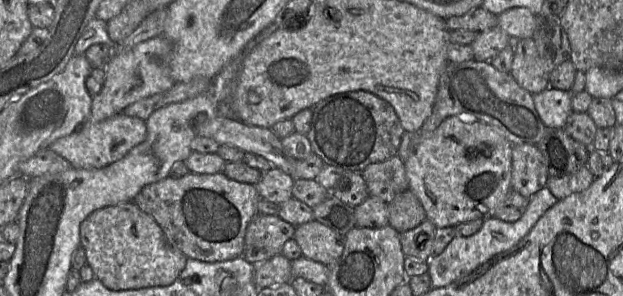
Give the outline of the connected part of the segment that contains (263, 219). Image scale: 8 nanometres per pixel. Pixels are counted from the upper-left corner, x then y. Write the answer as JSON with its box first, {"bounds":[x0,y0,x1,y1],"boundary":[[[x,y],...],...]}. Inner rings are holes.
{"bounds":[243,213,295,265],"boundary":[[[258,213],[247,227],[243,257],[256,265],[281,254],[284,244],[294,237],[295,229],[278,215]]]}

